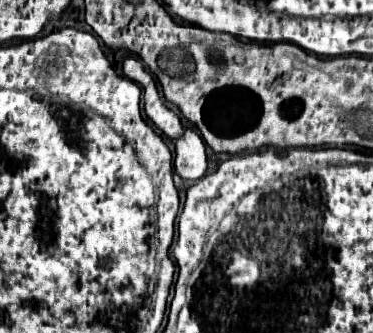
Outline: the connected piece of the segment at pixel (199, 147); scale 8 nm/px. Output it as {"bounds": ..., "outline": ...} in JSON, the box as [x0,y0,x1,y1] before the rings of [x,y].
{"bounds":[175,129,207,181],"outline":[[[185,129],[181,139],[175,141],[175,147],[175,173],[181,179],[199,181],[207,171],[203,139],[193,129]]]}

